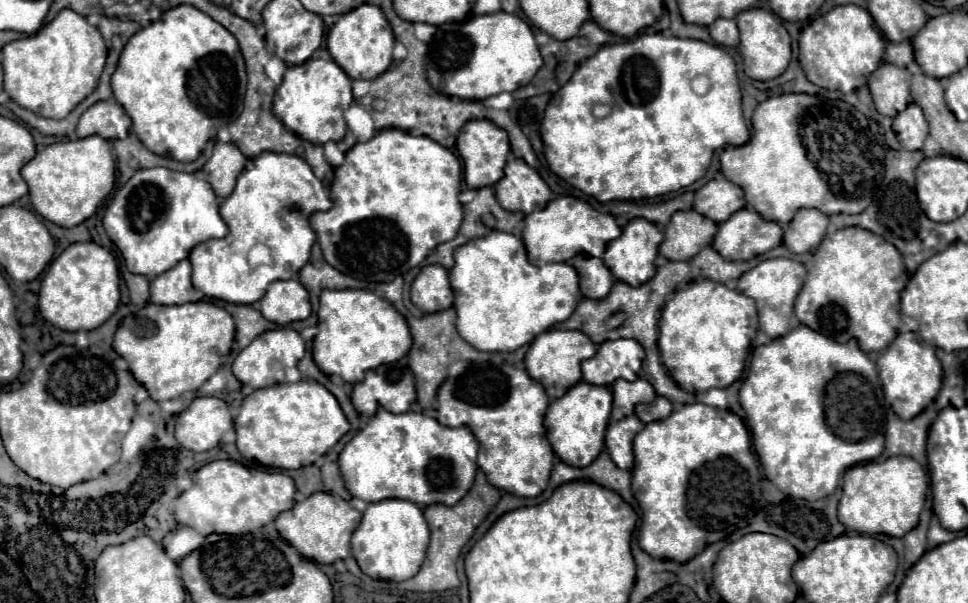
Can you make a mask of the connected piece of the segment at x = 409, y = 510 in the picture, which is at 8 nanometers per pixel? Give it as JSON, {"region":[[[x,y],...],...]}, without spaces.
{"region":[[[387,499],[379,503],[369,503],[363,513],[361,525],[355,529],[351,537],[351,555],[357,559],[361,571],[375,579],[387,581],[405,581],[411,579],[423,559],[429,543],[429,527],[425,523],[423,511],[403,499]]]}

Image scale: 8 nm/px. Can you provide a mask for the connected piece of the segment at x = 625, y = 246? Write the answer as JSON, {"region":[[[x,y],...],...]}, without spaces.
{"region":[[[631,219],[623,227],[623,235],[611,243],[607,243],[607,251],[603,255],[605,265],[611,269],[615,279],[625,281],[633,287],[643,285],[655,275],[655,257],[659,251],[659,245],[663,241],[663,233],[647,219]]]}

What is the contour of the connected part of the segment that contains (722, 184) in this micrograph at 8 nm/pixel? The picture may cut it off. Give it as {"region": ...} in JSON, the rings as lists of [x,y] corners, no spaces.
{"region":[[[715,177],[707,185],[703,185],[695,193],[693,209],[715,223],[725,221],[725,217],[731,217],[737,213],[737,209],[745,207],[745,195],[743,191],[727,181],[725,177]]]}

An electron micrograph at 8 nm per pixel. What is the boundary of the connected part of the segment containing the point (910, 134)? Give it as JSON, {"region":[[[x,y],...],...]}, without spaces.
{"region":[[[911,103],[893,121],[893,131],[907,151],[923,149],[927,139],[927,121],[919,105]]]}

